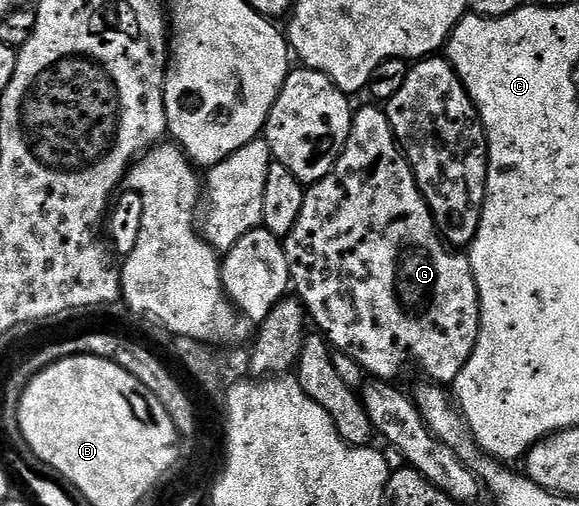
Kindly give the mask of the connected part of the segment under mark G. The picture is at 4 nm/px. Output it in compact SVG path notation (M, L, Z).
M371 105L375 107L363 107L354 112L351 116L351 132L349 133L349 141L345 145L345 149L340 153L339 159L333 165L333 169L330 173L323 178L319 183L312 183L306 188L307 196L305 197L305 205L301 205L301 215L297 217L297 223L293 225L293 229L287 234L286 239L282 240L283 248L285 249L285 257L289 261L289 273L291 274L291 287L294 294L302 301L304 307L307 309L307 313L312 324L315 323L318 330L321 332L324 339L331 344L332 348L336 352L344 355L352 355L357 361L357 365L361 365L361 369L371 379L381 379L384 381L399 381L399 378L406 373L410 367L419 366L425 374L428 375L430 382L435 385L451 385L454 384L455 379L461 373L461 369L465 369L465 365L469 361L469 357L473 353L473 349L477 345L477 337L479 336L479 322L481 321L481 309L479 308L479 290L477 289L477 281L473 277L473 269L471 268L470 258L466 254L460 253L458 250L452 249L443 236L440 235L437 225L435 224L435 218L433 213L429 209L429 205L425 201L425 197L419 191L419 186L415 180L415 174L412 173L411 167L407 164L407 158L403 155L403 152L399 150L399 145L395 141L395 134L391 128L391 123L387 119L386 110L379 105Z

